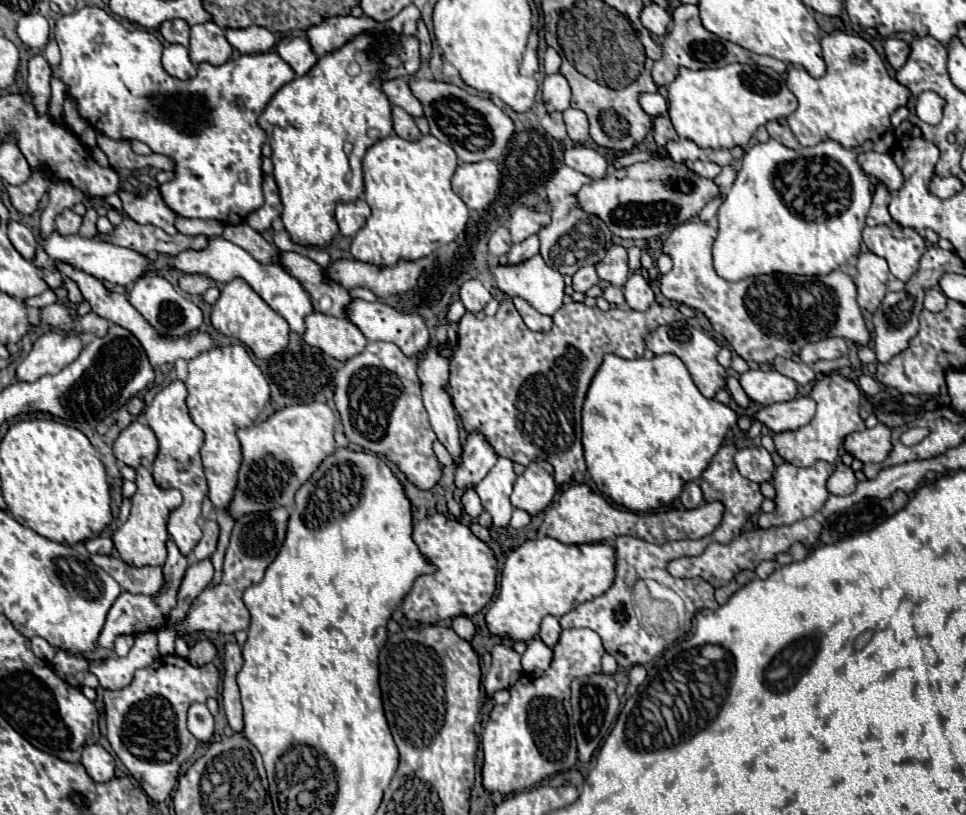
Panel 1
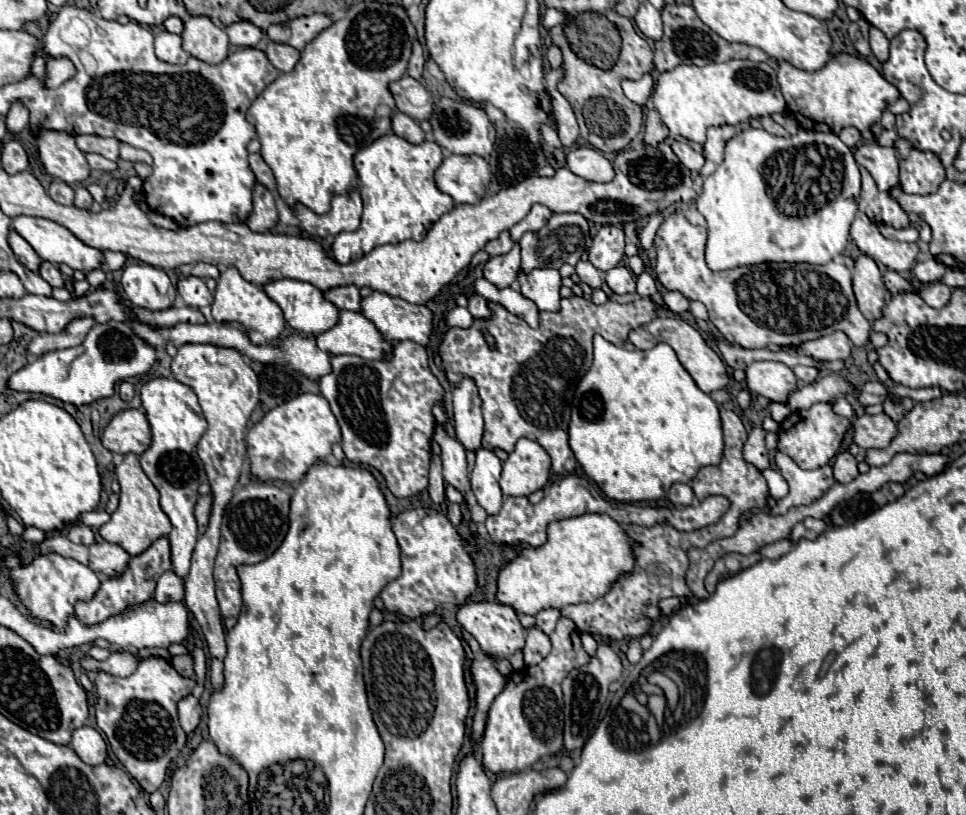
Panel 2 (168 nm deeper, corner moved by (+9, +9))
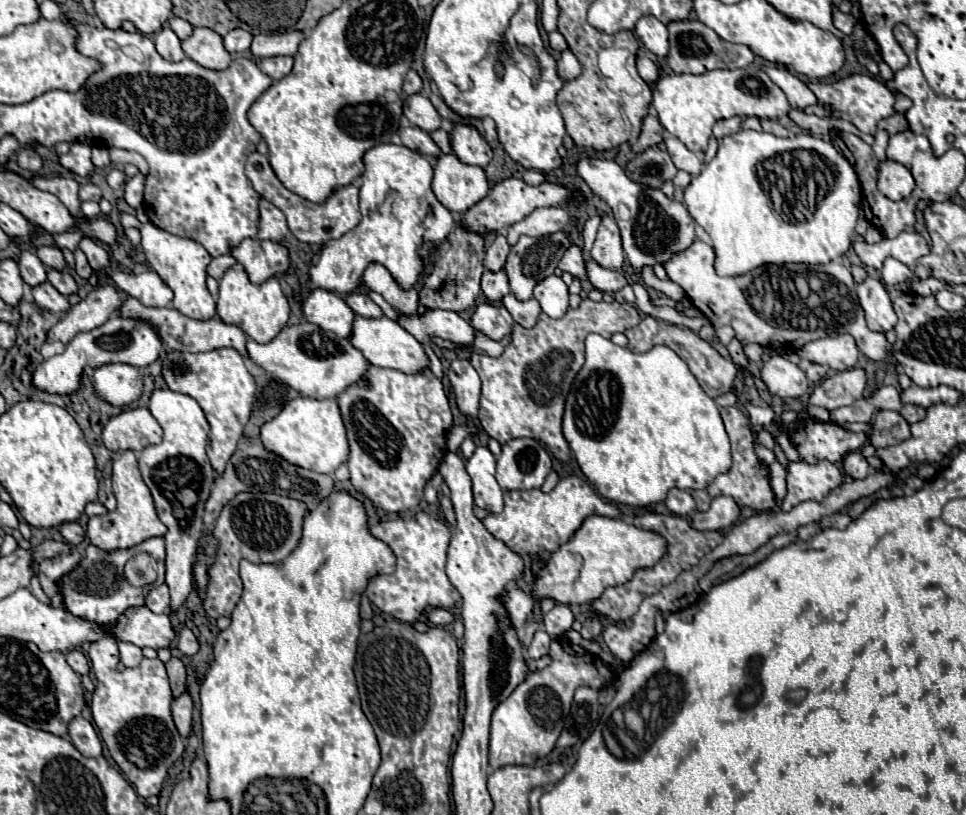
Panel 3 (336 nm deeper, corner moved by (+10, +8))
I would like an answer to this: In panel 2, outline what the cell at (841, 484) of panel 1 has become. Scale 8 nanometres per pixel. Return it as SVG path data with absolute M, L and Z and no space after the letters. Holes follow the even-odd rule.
M839 452L833 460L833 478L837 482L851 482L859 474L857 460L849 452Z

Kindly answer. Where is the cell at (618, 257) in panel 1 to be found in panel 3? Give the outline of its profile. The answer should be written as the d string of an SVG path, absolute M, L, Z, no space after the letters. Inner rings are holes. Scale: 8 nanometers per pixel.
M608 215L602 217L598 237L592 247L592 259L606 269L620 269L624 263L624 249L620 239L620 229L616 221Z

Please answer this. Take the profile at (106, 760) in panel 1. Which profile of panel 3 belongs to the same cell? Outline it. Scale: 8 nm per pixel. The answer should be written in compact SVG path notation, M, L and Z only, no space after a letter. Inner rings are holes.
M82 715L72 719L68 723L68 735L72 745L84 755L84 757L98 757L102 755L102 743L98 733L94 731L92 723L86 721Z

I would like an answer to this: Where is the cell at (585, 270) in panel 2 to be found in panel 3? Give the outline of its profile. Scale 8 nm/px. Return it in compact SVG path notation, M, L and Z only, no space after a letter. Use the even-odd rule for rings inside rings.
M572 245L568 247L568 253L564 253L564 257L560 259L560 265L558 265L562 271L568 271L572 273L574 277L578 277L580 281L586 279L586 265L584 265L584 259L582 259L582 251L578 245Z

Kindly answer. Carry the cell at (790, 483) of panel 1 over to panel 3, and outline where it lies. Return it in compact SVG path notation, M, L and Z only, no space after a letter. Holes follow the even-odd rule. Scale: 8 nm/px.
M806 461L788 465L788 495L784 497L782 511L790 511L802 501L822 501L832 489L842 485L844 475L830 461L810 465Z

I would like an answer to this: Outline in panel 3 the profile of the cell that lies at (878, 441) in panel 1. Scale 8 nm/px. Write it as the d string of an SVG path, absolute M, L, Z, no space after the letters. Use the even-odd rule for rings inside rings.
M880 411L872 423L870 443L878 447L890 447L910 437L910 425L898 411Z

